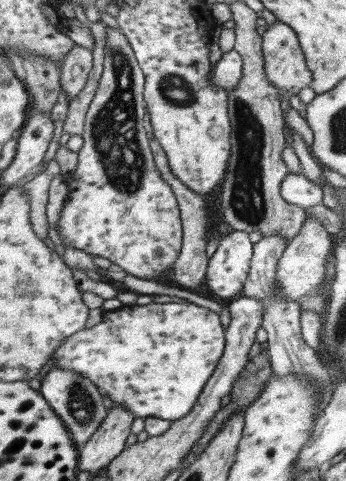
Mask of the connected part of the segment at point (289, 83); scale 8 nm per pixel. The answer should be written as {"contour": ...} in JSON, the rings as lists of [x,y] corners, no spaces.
{"contour":[[[277,20],[273,25],[267,25],[267,29],[261,39],[266,78],[281,93],[287,92],[296,96],[302,88],[310,86],[313,74],[307,67],[305,54],[301,49],[297,34],[290,26]]]}

